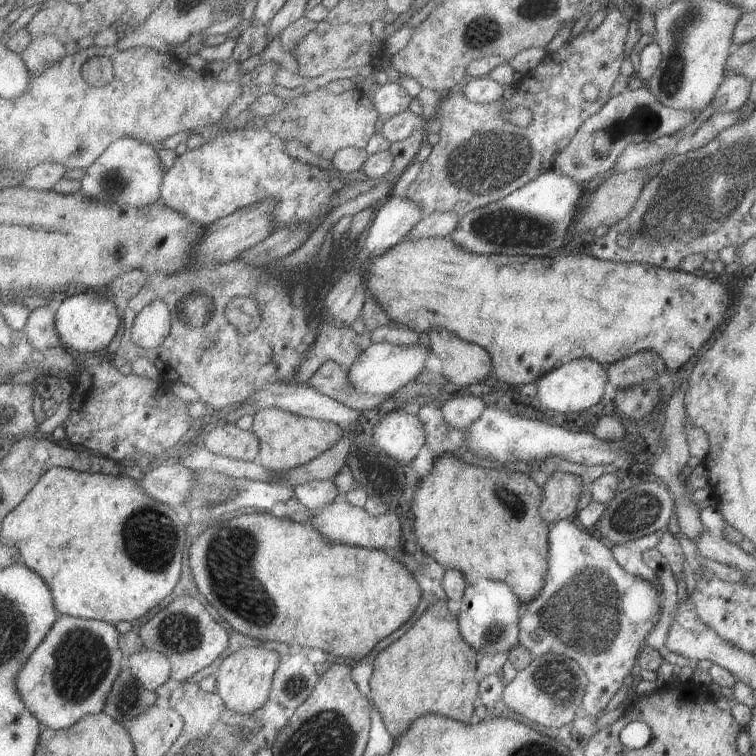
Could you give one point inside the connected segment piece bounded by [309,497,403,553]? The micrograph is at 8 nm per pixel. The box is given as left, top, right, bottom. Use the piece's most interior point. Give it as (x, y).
(340, 521)

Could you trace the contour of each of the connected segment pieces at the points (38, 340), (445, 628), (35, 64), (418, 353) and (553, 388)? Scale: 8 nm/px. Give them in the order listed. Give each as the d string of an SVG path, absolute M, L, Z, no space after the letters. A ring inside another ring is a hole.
M56 303L32 310L24 330L35 348L45 350L63 346L56 329L56 311Z
M438 600L434 602L429 608L426 608L425 612L419 613L416 617L417 624L403 636L403 638L399 638L395 644L391 644L387 650L383 650L378 654L376 658L375 664L375 674L373 674L373 678L371 678L371 686L372 686L372 694L371 701L374 705L377 705L377 708L380 710L380 714L382 715L383 722L387 725L389 732L395 737L398 738L399 735L402 735L405 732L416 718L419 718L421 714L427 714L429 712L441 712L441 714L445 714L445 716L454 718L455 720L465 720L465 722L469 722L469 720L473 720L476 722L475 715L475 707L479 706L479 679L475 676L475 666L477 666L477 662L481 655L476 653L474 649L469 645L466 641L466 638L462 635L462 631L460 630L460 622L458 615L455 615L451 610L449 610L449 606L447 606L447 600Z
M44 35L38 39L32 39L21 56L31 74L40 75L55 63L62 61L67 56L67 48L59 37Z
M387 342L372 343L369 349L364 350L360 357L347 368L350 384L359 392L368 395L389 396L401 386L415 380L425 368L427 356L431 348L419 344L395 345Z
M590 358L575 359L550 370L534 383L537 386L535 397L548 409L560 413L581 413L592 404L597 404L603 396L603 388L608 383L606 366Z

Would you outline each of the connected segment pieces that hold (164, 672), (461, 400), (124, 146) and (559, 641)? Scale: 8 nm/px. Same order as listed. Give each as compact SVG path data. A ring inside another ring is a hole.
M147 648L134 652L126 658L132 675L149 690L157 690L161 684L170 679L172 664L170 658L159 651Z
M464 395L456 397L448 396L448 400L442 408L445 420L456 429L466 429L473 421L477 421L486 403L479 397Z
M125 137L115 141L98 161L90 166L81 180L79 192L82 196L89 195L111 204L118 202L136 207L152 205L162 198L162 180L165 173L161 170L159 154L152 144Z
M561 519L548 527L546 573L539 592L524 604L520 620L519 644L534 656L557 653L575 660L585 673L588 683L583 691L581 708L596 718L629 674L635 656L644 645L647 635L658 623L660 590L644 578L623 570L611 554L609 545L593 531L579 530L569 519Z

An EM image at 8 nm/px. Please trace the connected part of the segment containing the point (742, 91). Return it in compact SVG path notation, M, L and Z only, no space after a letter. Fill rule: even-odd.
M740 74L723 78L710 102L714 111L729 112L743 107L748 100L751 83L746 76Z

